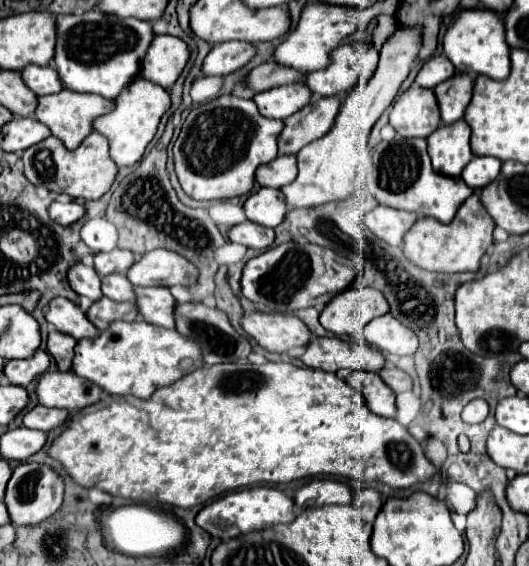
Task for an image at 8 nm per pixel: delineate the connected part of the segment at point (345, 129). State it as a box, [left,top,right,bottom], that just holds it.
[281,28,421,208]

